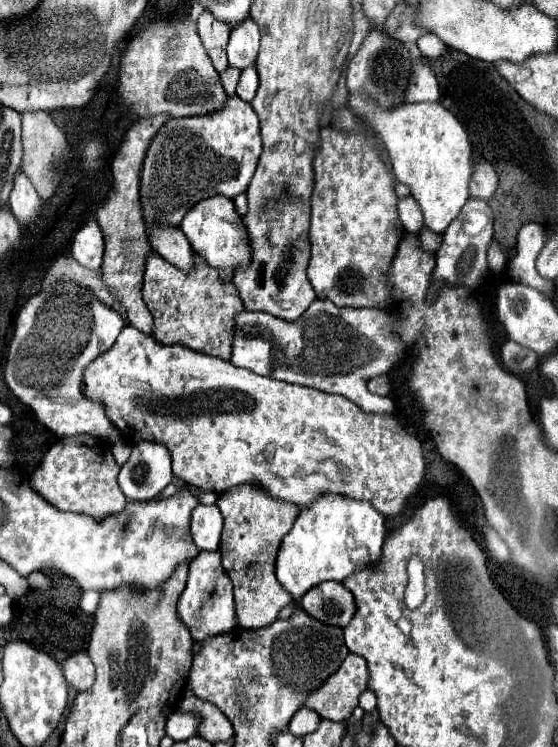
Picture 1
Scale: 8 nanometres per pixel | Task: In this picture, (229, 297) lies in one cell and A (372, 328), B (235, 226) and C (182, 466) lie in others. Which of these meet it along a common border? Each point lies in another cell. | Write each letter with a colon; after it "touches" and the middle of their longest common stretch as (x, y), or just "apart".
A: touches (232, 333)
B: touches (206, 260)
C: touches (189, 347)

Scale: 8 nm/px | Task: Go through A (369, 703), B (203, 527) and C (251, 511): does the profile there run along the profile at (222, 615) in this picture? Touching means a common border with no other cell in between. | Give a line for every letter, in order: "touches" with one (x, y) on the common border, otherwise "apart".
A: apart
B: touches (209, 550)
C: touches (232, 586)

